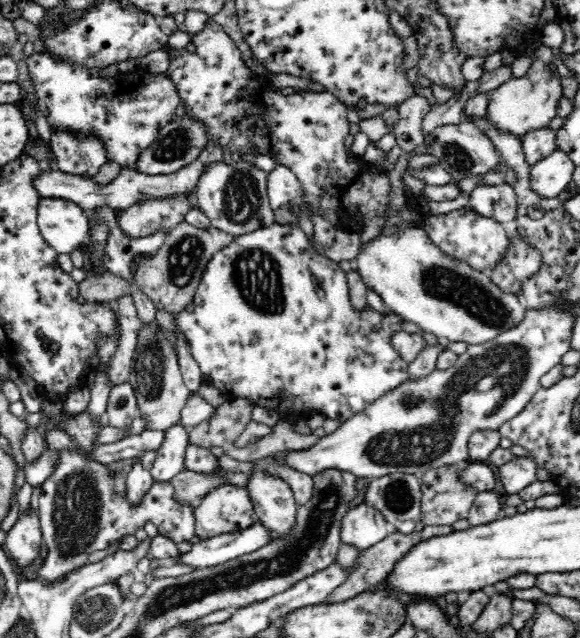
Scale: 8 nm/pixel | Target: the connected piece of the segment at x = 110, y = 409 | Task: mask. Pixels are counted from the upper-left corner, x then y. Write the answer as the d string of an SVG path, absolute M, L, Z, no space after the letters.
M127 382L113 386L107 400L107 424L122 429L129 436L130 425L139 414L133 385Z

